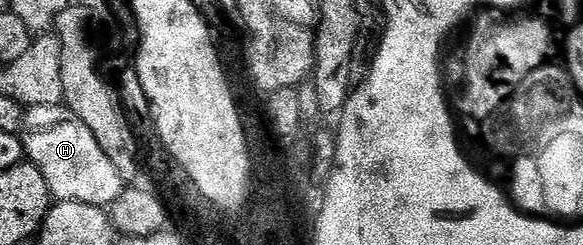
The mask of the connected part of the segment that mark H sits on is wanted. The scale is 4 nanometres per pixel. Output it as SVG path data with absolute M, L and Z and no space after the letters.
M62 104L27 107L20 135L25 159L44 174L44 182L48 182L48 190L55 201L75 200L106 208L120 198L124 187L120 174L112 162L108 162L104 150L100 150L100 142L92 138L92 130L88 130L69 108Z

